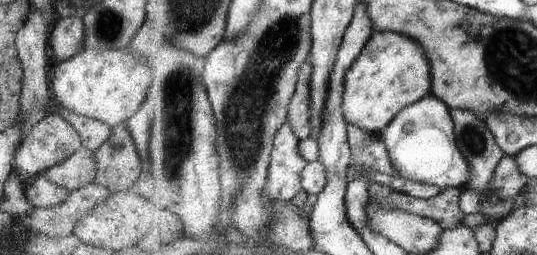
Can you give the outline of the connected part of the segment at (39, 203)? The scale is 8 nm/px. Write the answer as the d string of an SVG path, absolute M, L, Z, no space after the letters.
M40 175L35 177L31 183L23 184L23 193L29 205L33 205L33 208L43 209L63 203L69 195L69 189L65 189L57 183L51 183Z

